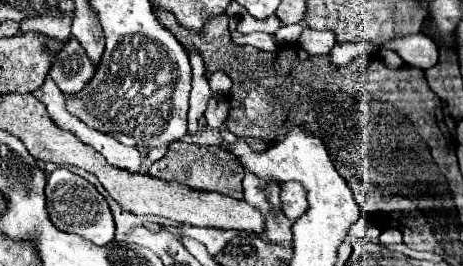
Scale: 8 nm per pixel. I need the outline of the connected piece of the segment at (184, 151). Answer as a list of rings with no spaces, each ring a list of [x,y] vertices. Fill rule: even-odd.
[[[180,140],[172,142],[164,158],[150,164],[148,174],[164,180],[182,182],[198,190],[212,190],[212,192],[220,192],[236,200],[242,200],[242,166],[240,162],[236,162],[234,154],[226,150],[226,146],[198,146],[198,144],[186,144]]]

